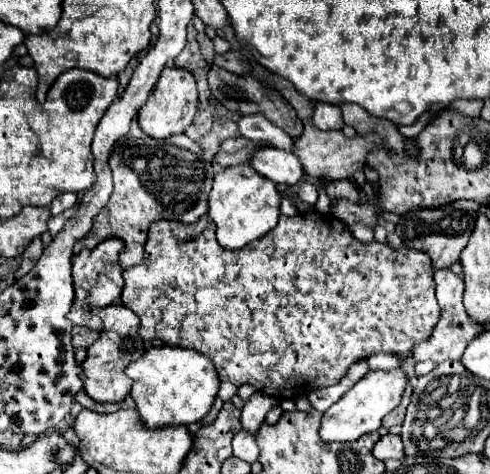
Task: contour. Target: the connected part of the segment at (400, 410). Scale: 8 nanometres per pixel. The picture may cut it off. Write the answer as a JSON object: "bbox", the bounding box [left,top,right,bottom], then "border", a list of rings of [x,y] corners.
{"bbox":[383,387,413,427],"border":[[[407,387],[405,389],[405,393],[403,393],[403,399],[401,399],[401,403],[399,403],[399,407],[395,409],[395,411],[391,411],[385,419],[383,419],[383,427],[393,427],[393,425],[401,425],[403,423],[403,417],[405,417],[405,409],[407,409],[407,405],[409,405],[409,401],[411,401],[411,393],[413,393],[413,387]]]}

